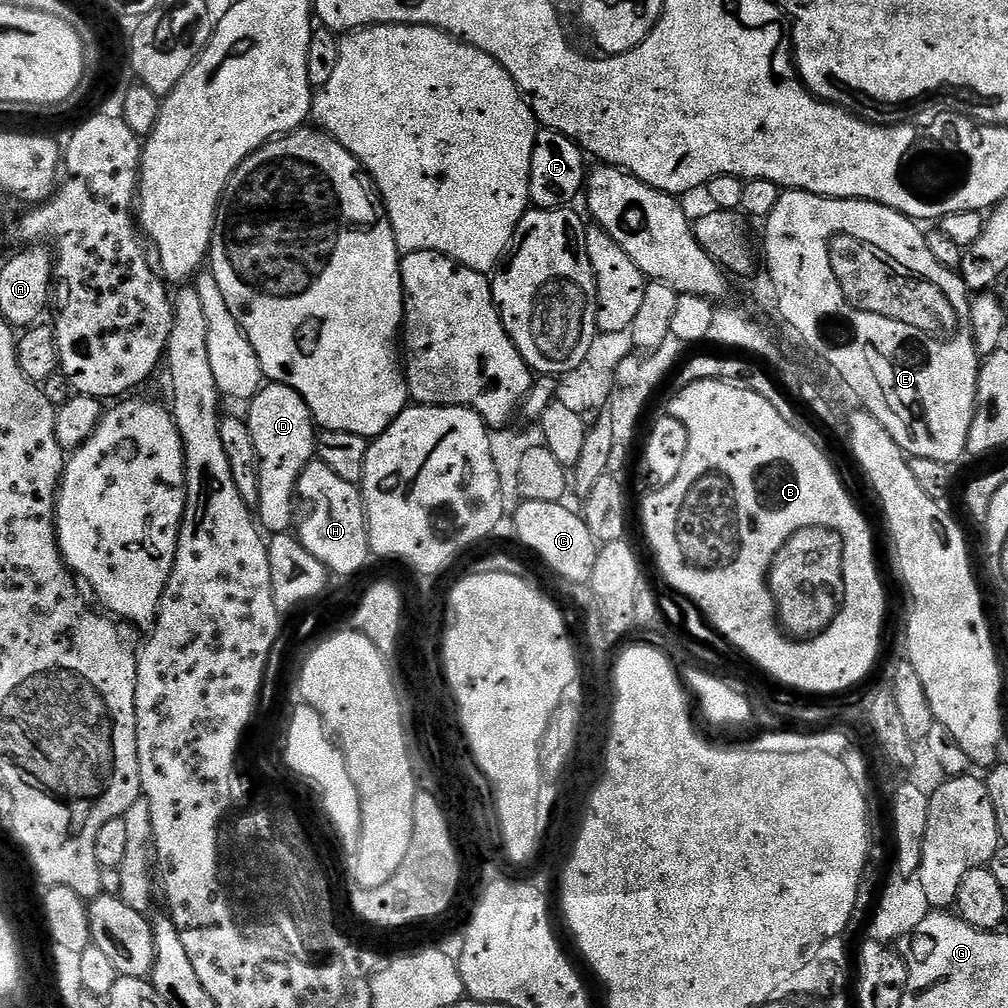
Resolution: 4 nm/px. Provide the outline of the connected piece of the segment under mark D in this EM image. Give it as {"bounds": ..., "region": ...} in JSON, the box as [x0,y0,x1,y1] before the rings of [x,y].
{"bounds":[246,383,318,534],"region":[[[265,383],[247,408],[246,423],[254,442],[258,477],[258,502],[254,512],[265,533],[284,534],[291,529],[288,527],[292,524],[292,499],[295,501],[298,496],[298,478],[316,455],[318,425],[306,402],[290,390],[290,386]]]}

